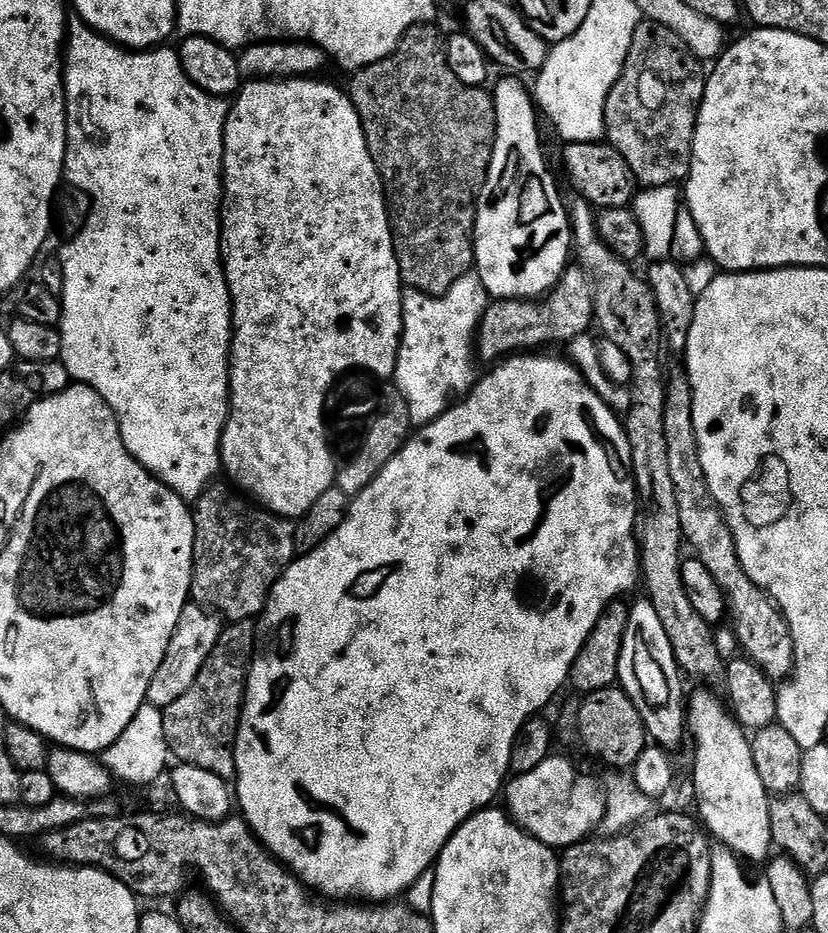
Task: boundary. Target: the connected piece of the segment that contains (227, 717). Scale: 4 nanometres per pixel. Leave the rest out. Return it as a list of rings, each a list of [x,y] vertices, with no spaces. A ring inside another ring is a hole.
[[[250,620],[229,623],[218,638],[218,646],[210,650],[206,666],[198,670],[194,686],[163,709],[169,753],[179,763],[210,770],[210,774],[218,774],[218,778],[229,782],[236,778],[236,735],[240,729],[240,715],[244,713],[248,672],[257,653],[256,629],[257,625]]]

